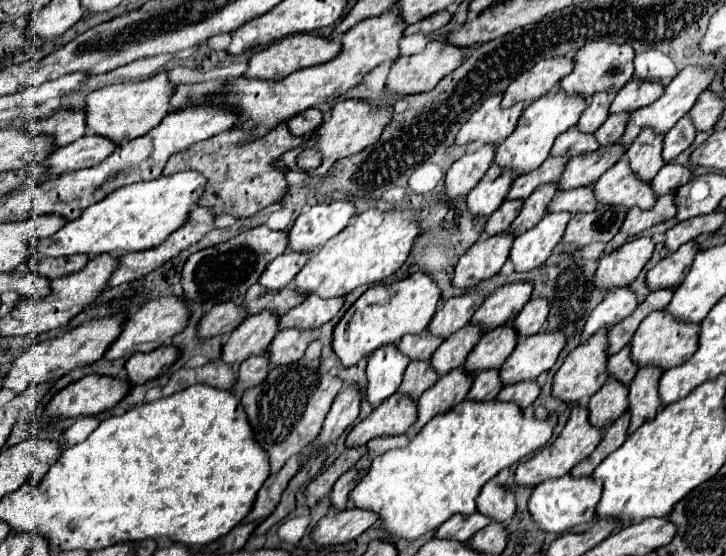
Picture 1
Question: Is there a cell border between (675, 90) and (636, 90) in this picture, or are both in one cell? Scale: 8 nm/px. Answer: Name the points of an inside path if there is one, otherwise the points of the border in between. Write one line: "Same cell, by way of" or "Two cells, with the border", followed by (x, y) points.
Two cells, with the border (629, 114), (657, 101), (664, 94), (665, 83)

